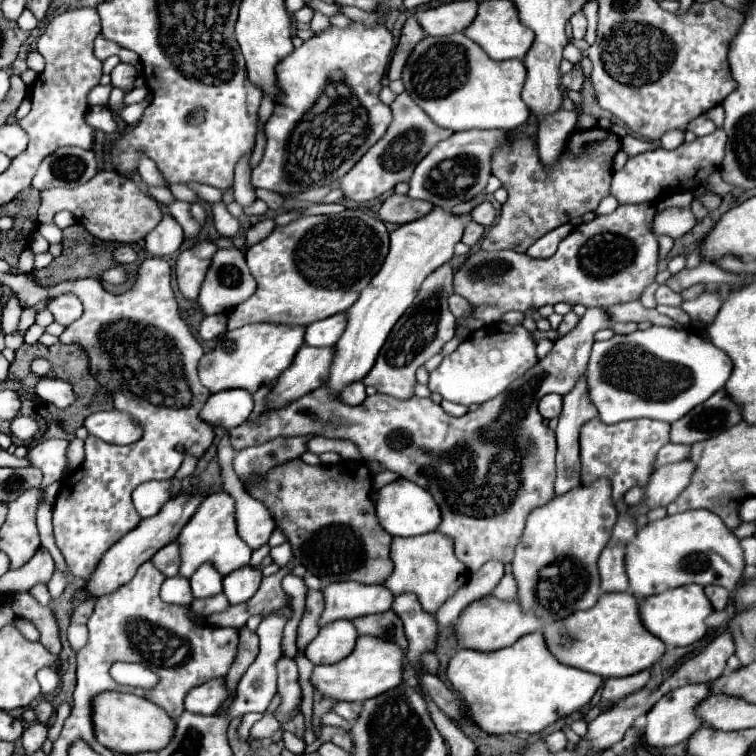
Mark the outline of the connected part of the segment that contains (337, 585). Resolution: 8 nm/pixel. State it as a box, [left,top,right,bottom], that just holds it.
[318,582,394,626]

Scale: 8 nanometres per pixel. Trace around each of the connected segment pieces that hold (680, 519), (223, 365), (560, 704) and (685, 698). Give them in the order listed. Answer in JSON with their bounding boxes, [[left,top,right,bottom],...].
[[624,510,744,600],[198,324,304,392],[446,632,604,734],[644,684,710,746]]

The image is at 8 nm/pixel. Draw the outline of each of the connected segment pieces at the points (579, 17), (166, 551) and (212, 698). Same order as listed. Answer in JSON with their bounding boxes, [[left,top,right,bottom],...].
[[570,12,586,40],[150,542,178,576],[184,678,230,714]]

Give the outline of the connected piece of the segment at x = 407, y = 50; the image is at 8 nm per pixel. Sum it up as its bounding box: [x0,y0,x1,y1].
[388,14,426,80]

